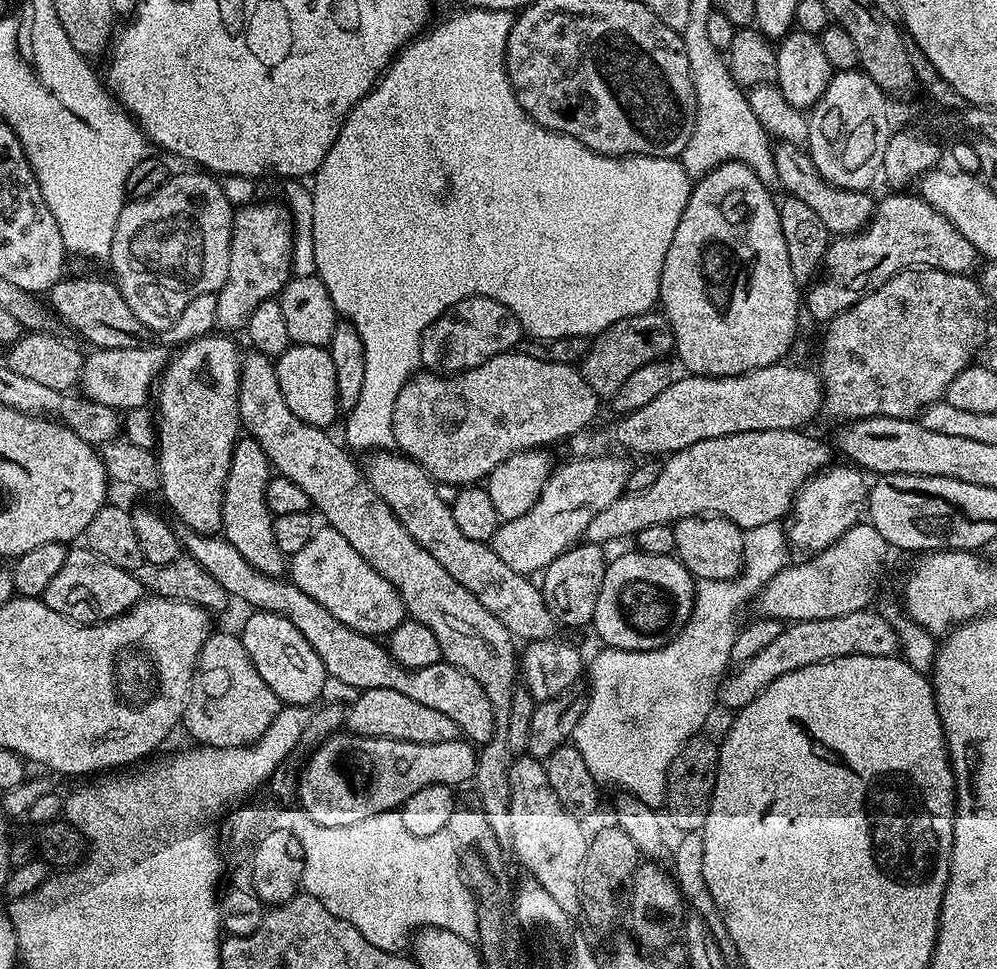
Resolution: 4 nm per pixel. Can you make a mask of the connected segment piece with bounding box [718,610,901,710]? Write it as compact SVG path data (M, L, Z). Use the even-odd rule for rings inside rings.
M865 610L850 614L842 614L841 617L822 618L814 621L798 621L789 623L781 630L778 638L774 638L774 642L770 642L770 646L760 650L758 654L754 654L754 658L750 658L746 663L739 665L731 674L723 677L722 683L718 688L718 700L725 704L731 710L739 710L745 708L750 702L754 702L754 698L758 698L758 694L762 694L762 690L766 690L766 686L770 686L770 682L774 682L778 678L782 678L782 674L790 674L792 670L798 670L804 666L817 664L818 662L826 662L834 658L846 658L847 656L866 655L866 656L894 656L901 651L899 635L896 632L893 623L888 622L884 616L879 616L873 610Z

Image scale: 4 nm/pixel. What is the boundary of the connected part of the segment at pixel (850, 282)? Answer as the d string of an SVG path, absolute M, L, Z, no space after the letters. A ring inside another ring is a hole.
M892 194L877 203L872 211L872 219L861 232L853 236L842 236L833 239L828 245L824 262L818 275L813 279L806 292L806 312L816 320L831 322L839 312L845 312L864 297L866 292L873 292L882 286L894 274L905 272L907 268L941 268L944 272L971 273L977 267L978 253L976 248L958 234L958 230L934 206L930 206L918 194Z

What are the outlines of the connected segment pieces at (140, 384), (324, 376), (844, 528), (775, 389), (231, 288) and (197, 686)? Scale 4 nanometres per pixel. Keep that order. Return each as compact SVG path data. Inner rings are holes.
M141 346L138 348L123 348L114 350L113 348L98 348L89 351L84 357L84 369L80 375L79 387L84 388L83 395L94 402L102 402L106 406L117 410L127 410L130 408L143 408L149 403L148 395L153 395L154 385L159 381L169 359L170 352L167 347L148 348Z
M292 344L274 360L279 389L286 405L310 426L331 429L336 416L341 415L338 398L338 378L334 378L334 358L330 358L327 347Z
M829 466L807 480L796 494L786 524L788 543L804 554L815 554L828 548L855 524L861 523L868 503L869 485L864 484L865 473L855 466Z
M781 362L770 367L738 376L694 376L675 379L653 402L623 417L614 434L624 448L641 456L666 456L689 448L694 442L730 434L750 433L754 430L799 429L823 407L823 385L815 371L788 366Z
M249 203L235 209L232 218L232 241L230 242L230 270L226 274L226 282L216 293L217 325L225 324L228 328L243 329L247 325L250 314L262 302L279 297L284 289L292 270L293 222L292 215L283 203L260 204Z
M213 631L200 651L196 674L192 678L192 691L188 693L188 704L184 708L182 724L188 727L189 734L196 739L195 743L209 748L243 748L255 744L259 736L266 734L281 706L282 702L274 690L270 690L270 686L262 682L262 674L254 670L254 662L250 662L250 654L246 654L239 635Z

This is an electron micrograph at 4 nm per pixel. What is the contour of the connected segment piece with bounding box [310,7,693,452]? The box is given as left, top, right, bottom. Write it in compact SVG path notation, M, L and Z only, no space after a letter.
M465 7L463 11L446 17L436 29L433 27L431 30L425 31L423 35L413 40L392 61L387 73L380 77L376 87L371 88L356 103L354 110L346 118L346 122L338 134L334 146L330 146L330 150L326 154L322 166L314 174L316 185L312 184L310 188L314 200L314 259L317 262L316 275L319 276L320 281L326 286L326 290L330 290L330 298L334 302L337 313L347 323L352 324L354 330L358 330L358 336L362 338L362 346L366 346L366 379L362 382L362 394L358 394L358 402L349 413L348 419L350 420L344 428L344 438L342 437L343 443L349 449L354 450L354 448L357 448L360 452L366 451L367 448L372 448L371 450L388 450L395 445L396 438L392 429L394 404L404 383L417 375L418 369L421 367L420 343L422 342L422 334L447 308L454 306L458 302L462 302L466 298L470 298L471 296L485 296L486 298L494 298L498 302L502 302L502 306L509 308L518 318L521 329L527 335L529 332L534 338L533 341L536 342L553 340L554 338L566 338L567 336L595 338L601 332L605 332L610 326L614 326L614 322L622 322L622 318L630 318L643 312L653 311L657 307L660 299L662 262L666 262L666 250L670 250L670 242L674 239L674 230L678 230L678 222L682 218L682 210L686 210L686 202L692 193L693 181L690 179L684 167L680 165L679 159L669 158L667 156L603 156L597 152L592 152L582 142L575 140L573 136L567 136L561 132L551 132L548 128L538 126L538 122L531 120L526 114L526 110L522 110L518 106L518 98L510 86L510 78L506 70L506 62L504 61L506 40L512 29L514 19L513 13L499 12L498 10L490 10L489 8L470 7Z

